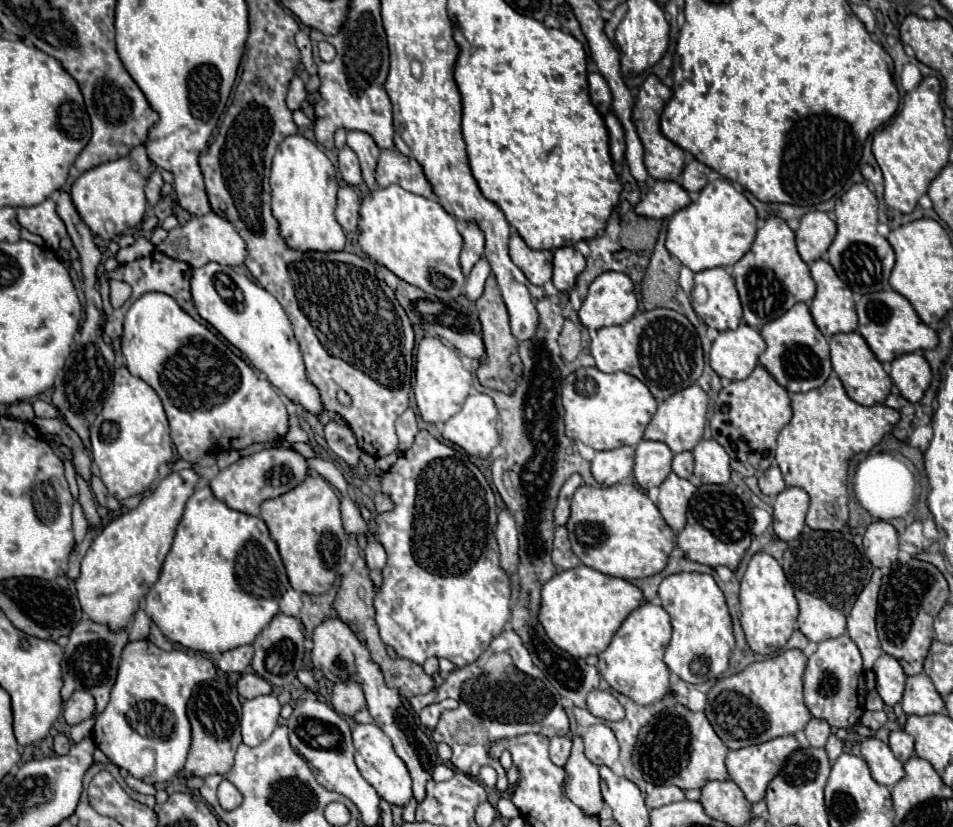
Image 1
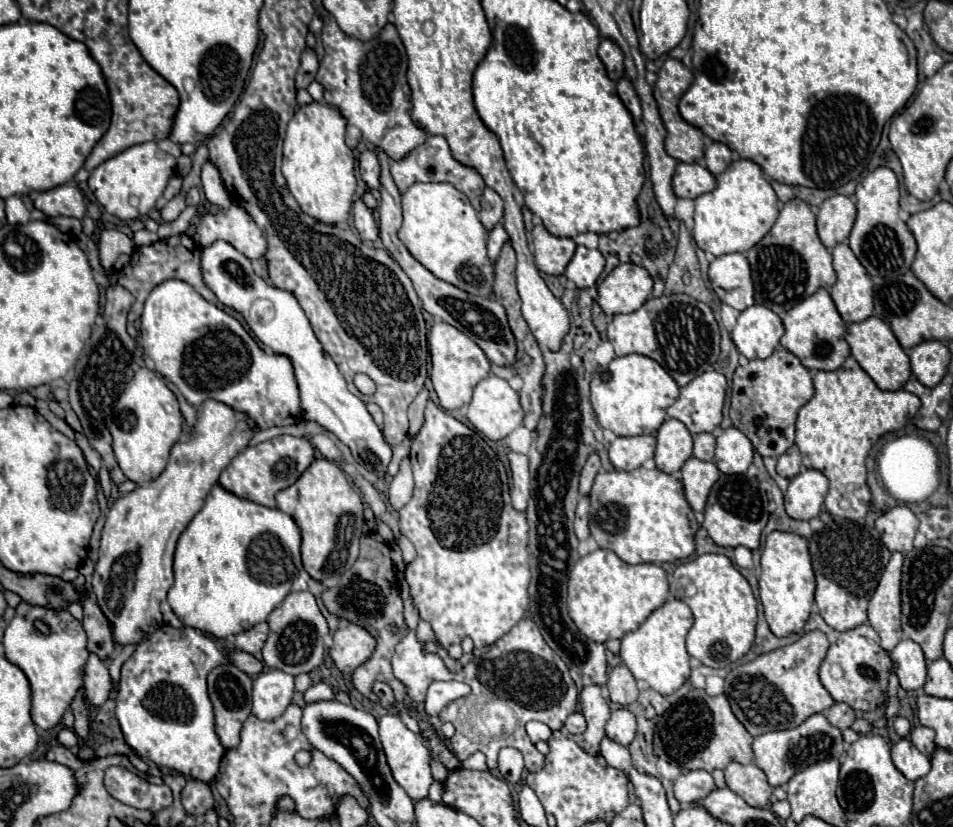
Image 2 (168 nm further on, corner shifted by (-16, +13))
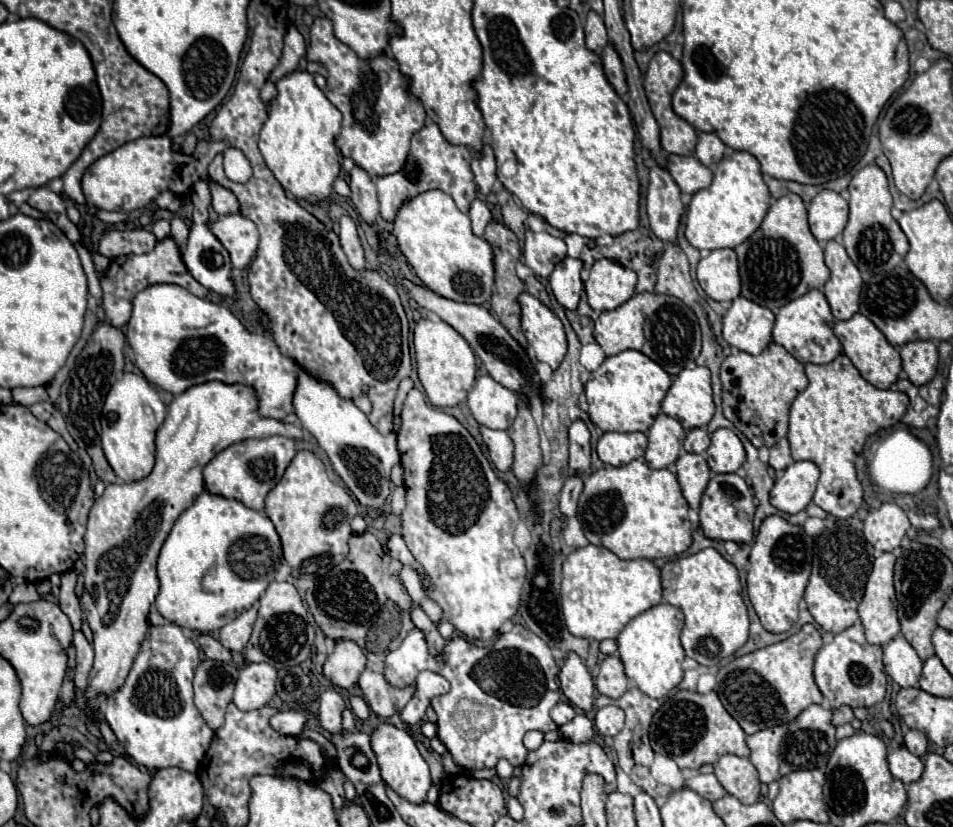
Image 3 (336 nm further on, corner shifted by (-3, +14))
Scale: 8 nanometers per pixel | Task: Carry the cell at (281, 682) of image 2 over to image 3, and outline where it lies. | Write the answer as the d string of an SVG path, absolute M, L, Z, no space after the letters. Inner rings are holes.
M249 664L239 672L233 704L243 710L259 710L275 696L277 670L269 664Z

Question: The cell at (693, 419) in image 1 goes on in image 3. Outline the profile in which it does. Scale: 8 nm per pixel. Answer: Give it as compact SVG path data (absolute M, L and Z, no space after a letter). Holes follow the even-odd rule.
M697 366L693 370L681 370L667 390L661 410L677 418L687 432L709 424L715 412L709 368Z

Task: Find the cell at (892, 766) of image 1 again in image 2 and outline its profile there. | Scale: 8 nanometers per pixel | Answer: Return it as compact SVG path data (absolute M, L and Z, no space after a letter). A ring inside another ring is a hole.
M900 739L896 745L892 745L892 761L910 781L924 777L930 771L930 759L920 753L908 739Z

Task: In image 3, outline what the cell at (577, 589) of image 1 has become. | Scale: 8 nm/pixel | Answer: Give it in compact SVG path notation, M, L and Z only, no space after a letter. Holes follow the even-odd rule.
M587 544L585 548L573 550L567 560L563 562L561 580L561 612L565 614L565 624L567 630L573 636L579 638L593 638L593 640L607 640L607 638L617 638L623 626L635 618L637 614L649 610L651 606L661 602L661 578L659 578L659 568L651 560L621 560L613 552L609 552L603 546L593 546Z

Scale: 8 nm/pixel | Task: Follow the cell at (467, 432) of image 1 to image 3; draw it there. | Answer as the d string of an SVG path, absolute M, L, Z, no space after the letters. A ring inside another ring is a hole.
M485 374L479 376L469 390L467 408L479 426L507 430L517 416L517 394Z

